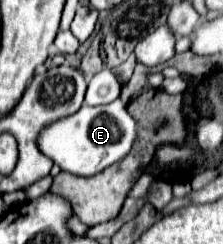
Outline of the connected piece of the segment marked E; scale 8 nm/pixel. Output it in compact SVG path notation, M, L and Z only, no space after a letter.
M116 99L108 105L82 107L78 113L50 123L38 136L38 148L56 165L60 165L62 171L90 177L122 161L122 157L126 157L132 151L136 139L138 123L134 121L134 117L130 117L126 105L120 99Z

